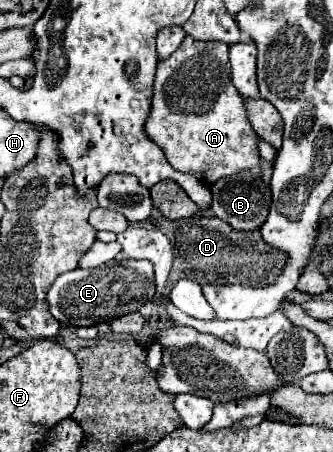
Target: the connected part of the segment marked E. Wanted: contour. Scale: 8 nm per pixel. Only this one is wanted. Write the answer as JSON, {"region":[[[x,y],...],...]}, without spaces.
{"region":[[[110,261],[96,269],[74,269],[60,275],[48,291],[48,303],[50,313],[60,323],[98,325],[138,311],[154,297],[154,287],[154,267],[150,261]]]}

